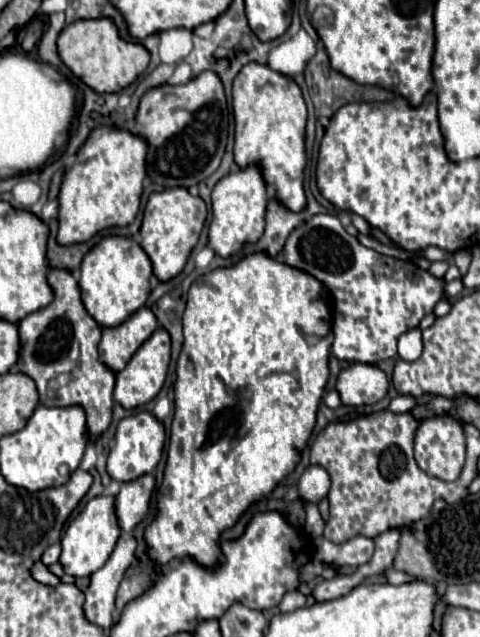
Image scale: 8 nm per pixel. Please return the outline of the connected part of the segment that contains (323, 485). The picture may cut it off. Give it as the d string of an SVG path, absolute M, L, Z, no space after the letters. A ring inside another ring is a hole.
M310 465L298 483L298 497L302 503L320 503L330 489L328 473L320 465Z

